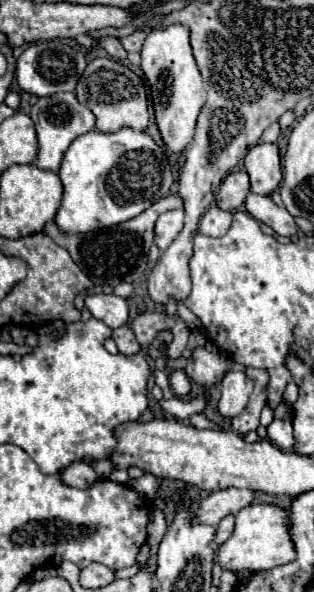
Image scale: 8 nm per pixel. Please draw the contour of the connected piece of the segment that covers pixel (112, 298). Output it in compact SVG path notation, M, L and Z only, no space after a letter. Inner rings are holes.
M89 295L85 299L85 305L95 319L103 321L111 329L127 325L127 321L129 321L129 307L127 307L123 297L117 297L117 295Z

